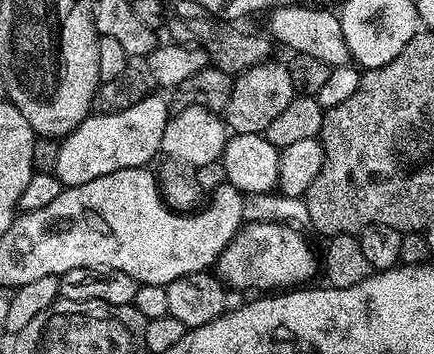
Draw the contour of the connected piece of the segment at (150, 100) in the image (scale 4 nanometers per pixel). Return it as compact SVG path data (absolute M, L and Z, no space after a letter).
M149 94L145 100L138 102L138 106L130 106L130 110L117 116L85 115L84 121L76 125L73 132L69 132L59 141L60 149L56 152L54 175L61 185L85 184L94 178L102 178L102 174L114 174L114 170L142 168L151 165L152 155L160 152L162 134L166 130L170 115L167 102L156 95L160 94Z

